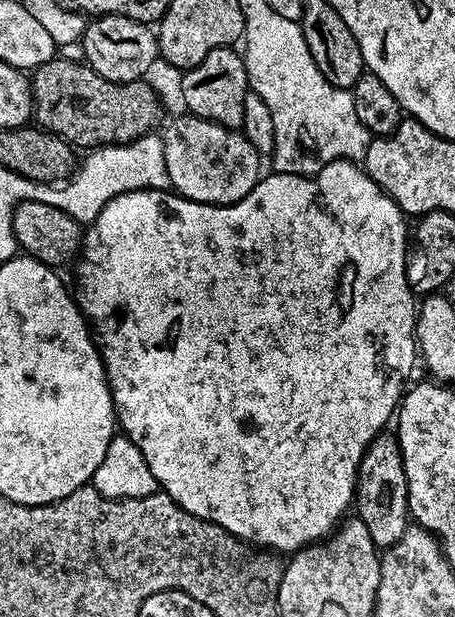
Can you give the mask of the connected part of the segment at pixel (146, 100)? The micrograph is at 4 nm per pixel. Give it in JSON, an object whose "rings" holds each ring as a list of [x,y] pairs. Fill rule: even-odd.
{"rings":[[[56,55],[49,63],[37,66],[29,77],[31,83],[31,100],[33,117],[42,128],[63,138],[72,146],[87,145],[123,145],[126,141],[136,141],[156,128],[161,114],[161,100],[143,79],[120,83],[110,81],[82,60],[70,61],[63,55]]]}

